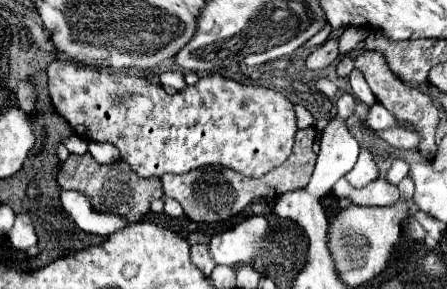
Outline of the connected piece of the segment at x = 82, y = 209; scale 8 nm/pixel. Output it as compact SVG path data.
M60 189L60 203L62 209L74 219L74 223L86 231L86 233L96 233L96 235L104 235L108 237L110 233L126 227L126 221L122 221L116 215L108 215L108 213L96 213L92 211L88 199L82 193L76 191L64 191Z

